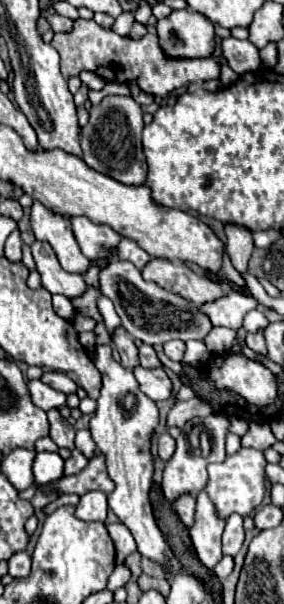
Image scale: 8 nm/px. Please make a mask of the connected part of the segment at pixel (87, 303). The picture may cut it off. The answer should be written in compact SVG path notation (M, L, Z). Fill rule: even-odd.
M95 265L83 271L81 277L87 281L87 293L83 293L83 297L71 297L71 303L79 315L91 317L97 321L93 329L97 337L95 367L101 373L103 387L97 399L97 411L91 417L91 435L97 443L97 449L107 457L107 471L115 483L113 493L107 495L109 507L119 517L119 521L127 525L127 529L131 531L137 543L137 551L143 557L151 561L159 561L159 565L167 567L165 537L155 523L151 503L149 503L149 489L153 483L153 461L151 461L149 447L151 447L151 435L155 433L155 427L159 423L159 413L155 403L145 393L141 393L133 371L123 369L123 365L117 363L111 355L111 337L107 337L107 327L103 325L103 317L99 317L99 307L95 305L95 301L99 301L99 289L95 289L95 285L99 283L97 273L99 271L95 269Z

